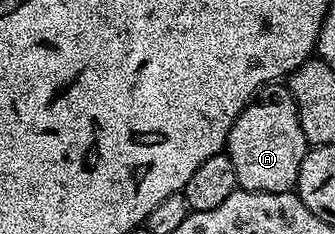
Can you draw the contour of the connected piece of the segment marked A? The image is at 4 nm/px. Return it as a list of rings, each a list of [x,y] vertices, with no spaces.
[[[283,82],[268,83],[256,92],[256,98],[251,99],[228,134],[226,153],[234,165],[236,185],[242,191],[257,191],[258,193],[282,193],[292,191],[298,181],[298,169],[304,160],[304,154],[310,149],[310,144],[302,133],[302,125],[298,121],[298,109],[290,89]]]

